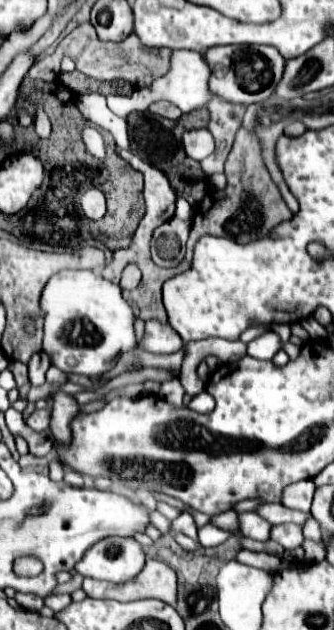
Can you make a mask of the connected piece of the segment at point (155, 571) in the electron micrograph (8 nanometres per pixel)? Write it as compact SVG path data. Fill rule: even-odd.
M147 560L141 574L129 582L113 584L93 578L85 578L83 590L89 598L113 598L119 602L131 602L141 598L157 598L171 606L177 602L177 576L165 562Z

